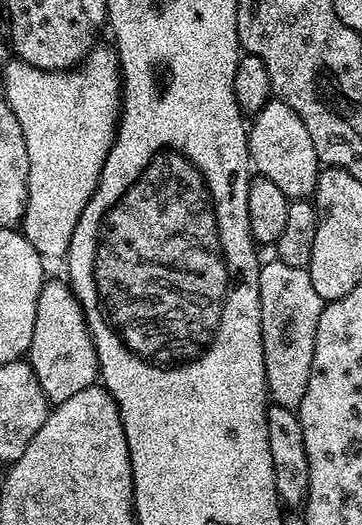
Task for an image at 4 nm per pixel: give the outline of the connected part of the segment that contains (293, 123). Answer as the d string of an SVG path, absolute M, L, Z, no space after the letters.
M270 99L257 113L252 114L248 126L249 160L252 168L260 176L271 179L279 191L290 199L312 198L313 189L317 186L319 162L315 143L311 143L311 134L303 127L303 119L287 107L287 103Z

